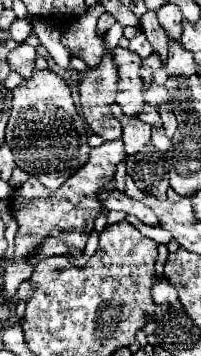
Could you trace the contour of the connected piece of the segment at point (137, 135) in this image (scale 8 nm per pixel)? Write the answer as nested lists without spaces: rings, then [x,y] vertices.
[[[117,105],[111,107],[111,115],[117,117],[123,125],[123,143],[125,143],[125,153],[135,155],[141,147],[145,147],[151,139],[151,125],[139,121],[137,117],[127,117],[121,113]]]

